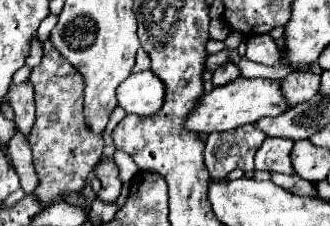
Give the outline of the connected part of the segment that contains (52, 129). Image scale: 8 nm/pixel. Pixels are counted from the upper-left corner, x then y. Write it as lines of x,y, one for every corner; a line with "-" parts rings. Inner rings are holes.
43,46
43,62
31,70
29,82
35,90
37,118
29,132
29,144
33,150
33,166
39,178
39,186
33,196
43,208
61,202
65,194
79,194
87,184
89,172
99,164
103,152
103,138
93,138
85,130
85,120
81,118
81,76
73,66
49,46

